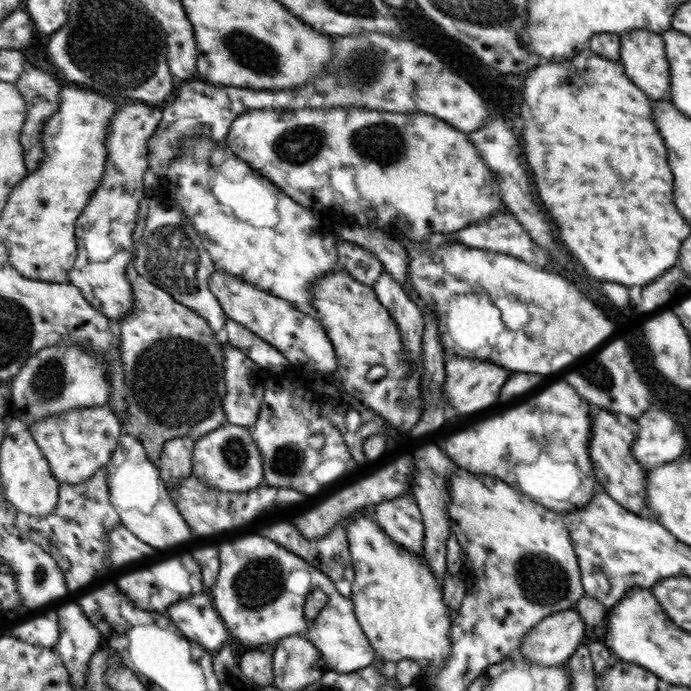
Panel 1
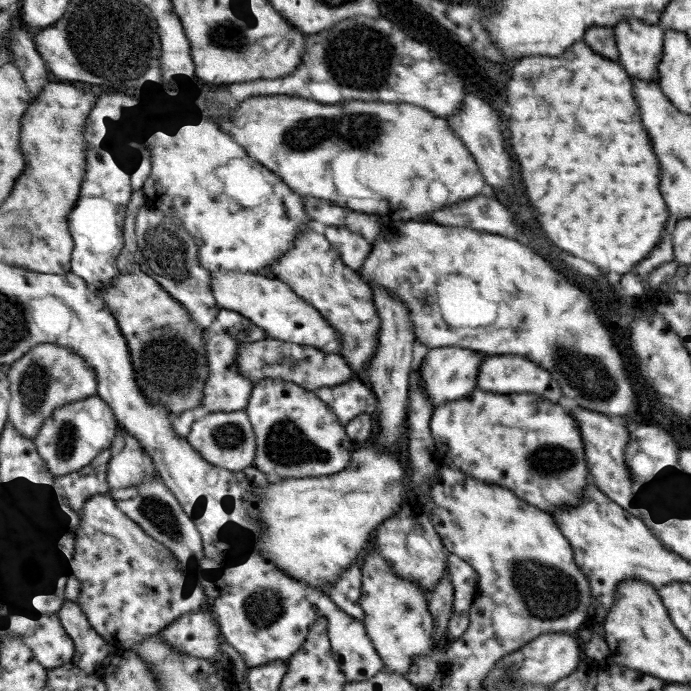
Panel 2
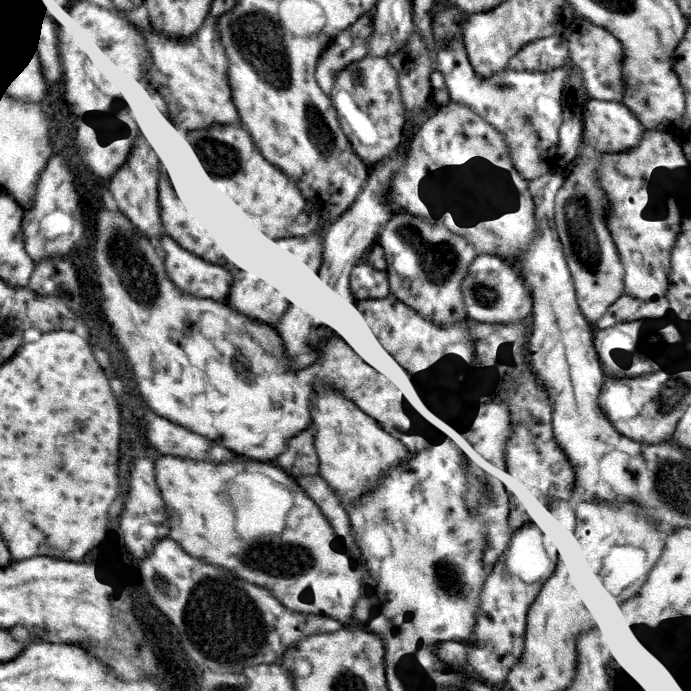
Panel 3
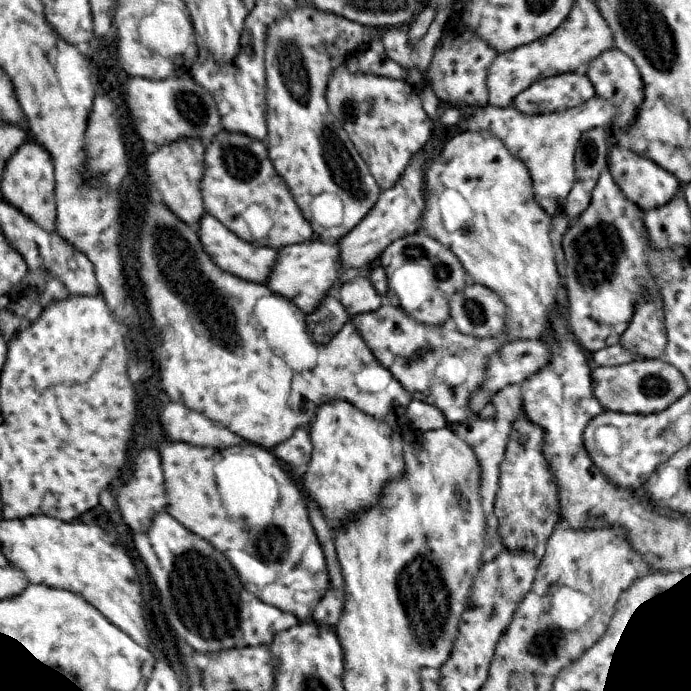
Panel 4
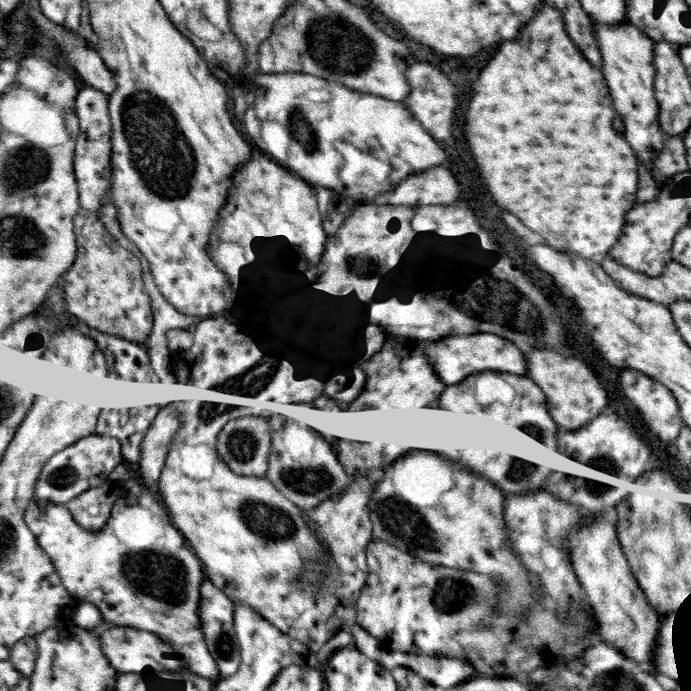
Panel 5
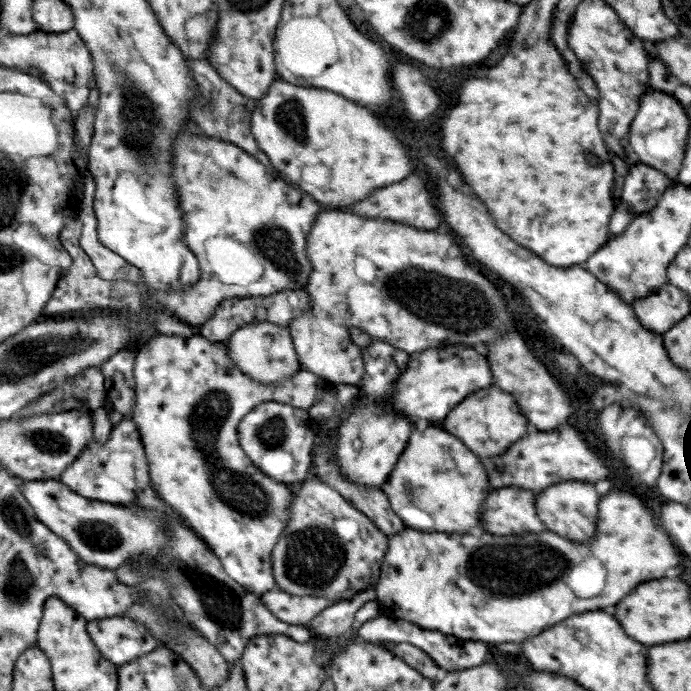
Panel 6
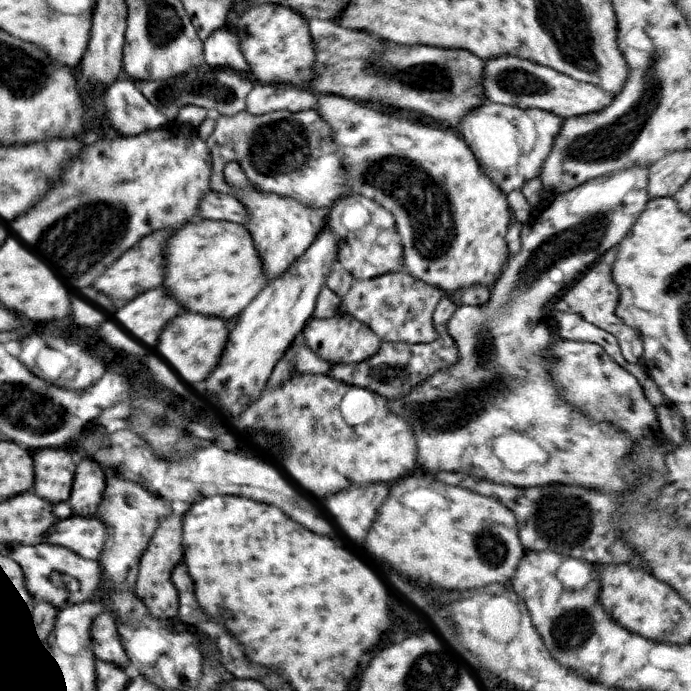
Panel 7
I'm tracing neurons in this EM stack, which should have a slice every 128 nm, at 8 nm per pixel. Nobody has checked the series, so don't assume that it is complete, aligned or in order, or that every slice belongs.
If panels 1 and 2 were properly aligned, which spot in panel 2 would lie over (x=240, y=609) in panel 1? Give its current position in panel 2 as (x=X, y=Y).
(x=249, y=628)

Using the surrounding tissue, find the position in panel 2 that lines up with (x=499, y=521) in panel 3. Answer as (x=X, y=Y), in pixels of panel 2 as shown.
(x=138, y=239)

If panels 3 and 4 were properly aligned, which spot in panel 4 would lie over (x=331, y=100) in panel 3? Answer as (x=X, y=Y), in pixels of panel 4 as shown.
(x=346, y=121)

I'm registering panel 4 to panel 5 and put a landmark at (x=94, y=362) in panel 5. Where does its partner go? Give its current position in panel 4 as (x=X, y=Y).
(x=595, y=441)

